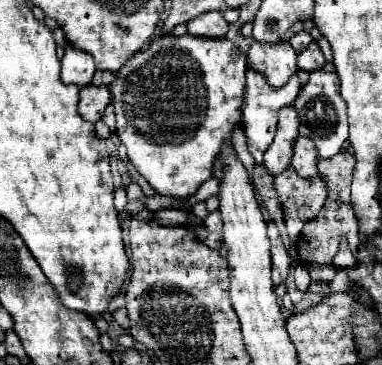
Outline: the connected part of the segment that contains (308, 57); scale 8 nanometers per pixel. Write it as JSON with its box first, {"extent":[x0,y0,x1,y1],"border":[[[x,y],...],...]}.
{"extent":[299,40,325,72],"border":[[[315,40],[303,52],[299,52],[299,68],[305,72],[321,70],[323,64],[325,64],[325,58],[323,58],[323,52]]]}

